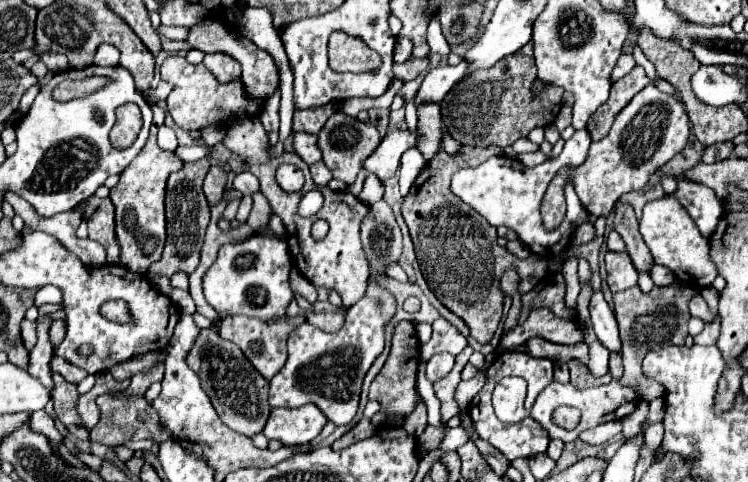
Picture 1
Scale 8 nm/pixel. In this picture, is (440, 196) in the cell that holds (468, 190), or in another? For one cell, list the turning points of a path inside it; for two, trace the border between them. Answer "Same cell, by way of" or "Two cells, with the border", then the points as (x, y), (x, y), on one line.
Two cells, with the border (490, 224), (451, 191), (451, 177), (454, 172), (462, 168), (476, 167), (491, 158)

